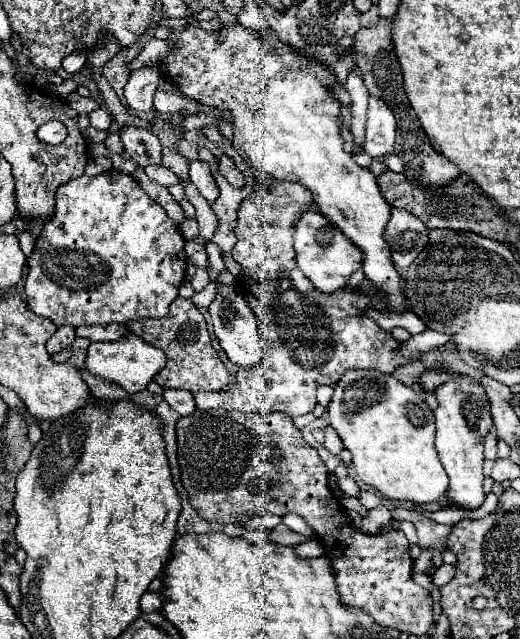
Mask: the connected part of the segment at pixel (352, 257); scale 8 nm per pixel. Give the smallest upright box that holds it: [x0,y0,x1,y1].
[295,210,363,292]

